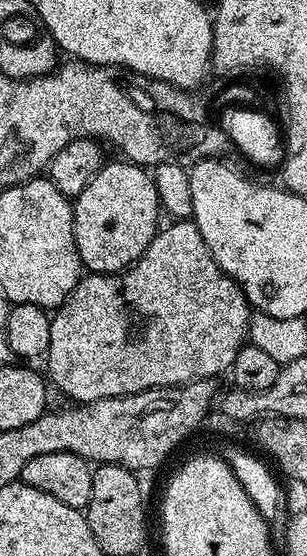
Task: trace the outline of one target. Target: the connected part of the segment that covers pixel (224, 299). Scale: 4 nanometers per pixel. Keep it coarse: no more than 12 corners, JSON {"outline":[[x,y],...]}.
{"outline":[[177,219],[50,316],[88,403],[217,379],[249,301]]}

